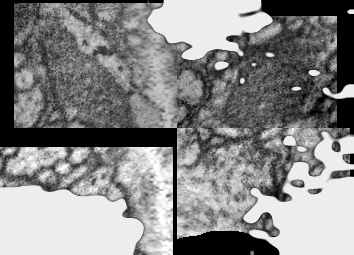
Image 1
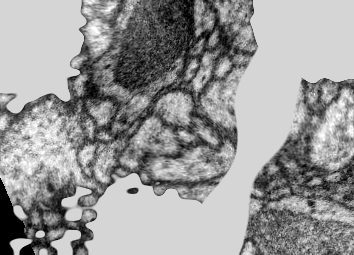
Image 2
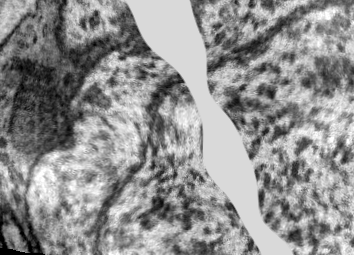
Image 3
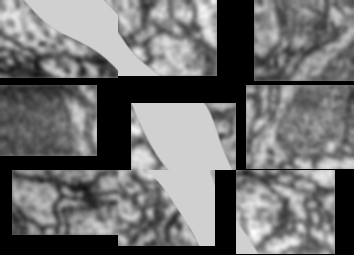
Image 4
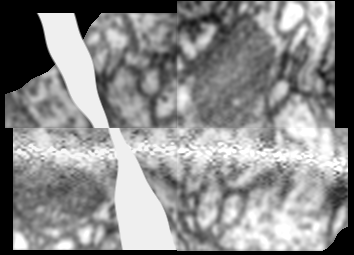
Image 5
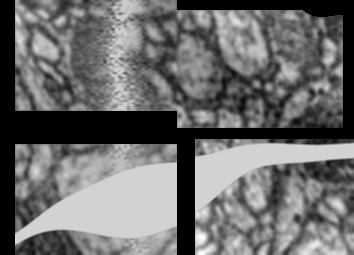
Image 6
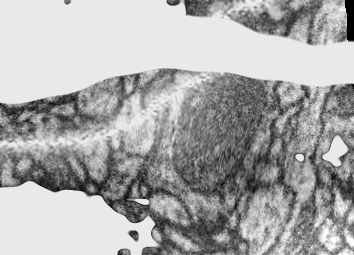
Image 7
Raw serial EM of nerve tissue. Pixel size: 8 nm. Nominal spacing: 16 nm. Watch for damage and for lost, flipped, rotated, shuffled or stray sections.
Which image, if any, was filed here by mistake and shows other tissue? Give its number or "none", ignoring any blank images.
3

